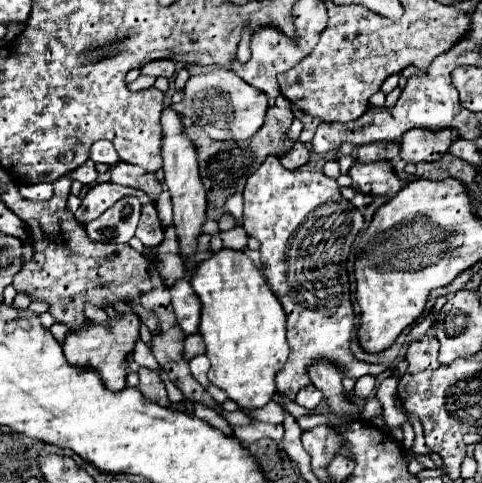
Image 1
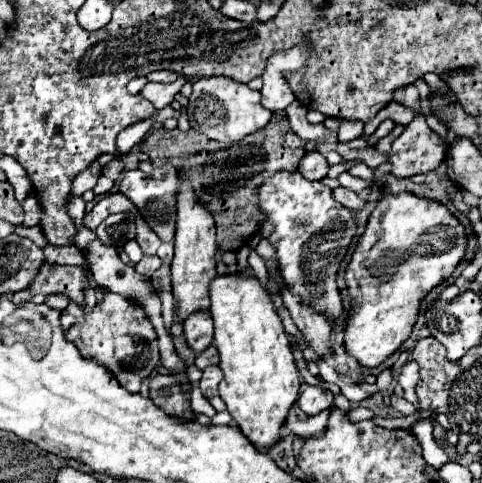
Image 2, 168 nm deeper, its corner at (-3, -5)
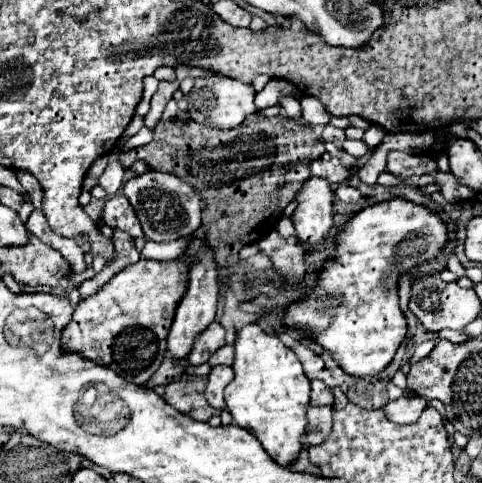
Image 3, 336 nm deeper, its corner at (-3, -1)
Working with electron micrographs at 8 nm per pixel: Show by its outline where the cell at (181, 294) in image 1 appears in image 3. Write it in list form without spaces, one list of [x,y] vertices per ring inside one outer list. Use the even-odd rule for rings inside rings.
[[[214,322],[212,326],[208,326],[194,342],[194,348],[188,356],[188,362],[192,366],[200,366],[204,362],[208,362],[208,358],[218,350],[222,348],[226,342],[224,342],[224,328],[222,324]]]

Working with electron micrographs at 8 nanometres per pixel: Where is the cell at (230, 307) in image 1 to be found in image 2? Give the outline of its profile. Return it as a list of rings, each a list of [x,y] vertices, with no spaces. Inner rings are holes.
[[[245,245],[238,252],[240,272],[216,276],[210,282],[210,314],[214,320],[214,346],[218,348],[218,354],[220,354],[218,366],[224,372],[224,380],[218,386],[220,398],[226,402],[228,412],[232,414],[234,422],[244,432],[244,436],[248,436],[254,446],[268,448],[278,442],[280,426],[284,424],[290,406],[298,400],[300,374],[292,356],[288,334],[284,332],[282,318],[278,316],[278,310],[274,308],[274,300],[270,292],[262,286],[262,282],[256,276],[246,272],[251,249],[250,246]]]

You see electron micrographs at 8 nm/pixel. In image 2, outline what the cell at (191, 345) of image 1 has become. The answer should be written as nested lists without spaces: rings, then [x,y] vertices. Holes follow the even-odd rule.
[[[210,344],[210,346],[208,346],[204,352],[196,354],[194,364],[196,364],[196,368],[198,368],[198,370],[204,370],[206,366],[218,364],[218,350],[216,350],[216,346],[214,346],[214,344]]]

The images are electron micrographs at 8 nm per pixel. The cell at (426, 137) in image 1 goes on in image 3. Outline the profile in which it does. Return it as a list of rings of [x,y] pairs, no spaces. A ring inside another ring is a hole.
[[[406,152],[388,154],[388,172],[400,178],[412,178],[436,172],[436,160],[432,156],[412,156]]]

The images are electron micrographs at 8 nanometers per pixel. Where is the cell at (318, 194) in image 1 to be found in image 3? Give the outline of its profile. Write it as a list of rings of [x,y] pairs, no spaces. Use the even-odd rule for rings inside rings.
[[[312,176],[296,194],[298,208],[292,214],[296,236],[304,248],[316,248],[332,232],[332,188],[324,178]]]

